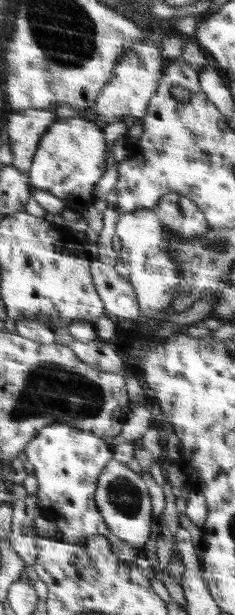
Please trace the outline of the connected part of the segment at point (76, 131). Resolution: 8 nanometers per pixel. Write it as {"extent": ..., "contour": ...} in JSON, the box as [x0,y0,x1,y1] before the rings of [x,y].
{"extent":[27,117,108,203],"contour":[[[82,117],[58,118],[43,135],[38,151],[34,155],[33,165],[27,173],[30,185],[33,189],[42,189],[52,193],[65,203],[75,199],[89,200],[93,197],[98,181],[105,173],[105,153],[108,153],[105,132],[101,131],[97,125],[93,125],[93,121]]]}

